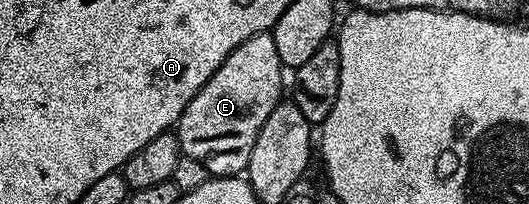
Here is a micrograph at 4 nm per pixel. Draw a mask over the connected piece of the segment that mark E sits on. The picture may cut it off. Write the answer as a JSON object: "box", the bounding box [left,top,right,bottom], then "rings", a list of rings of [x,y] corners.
{"box":[175,32,283,177],"rings":[[[272,32],[260,33],[235,47],[231,55],[207,79],[204,87],[187,103],[180,121],[175,126],[181,141],[182,154],[199,159],[214,177],[241,175],[248,170],[255,139],[267,123],[267,115],[283,100],[283,66]]]}

